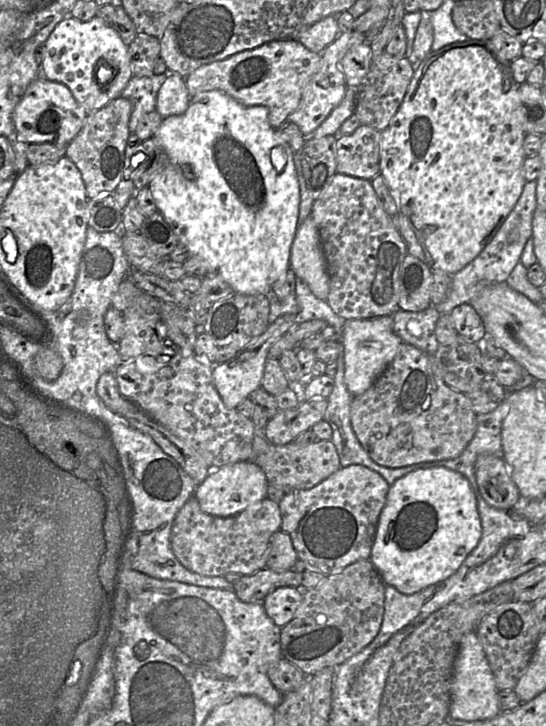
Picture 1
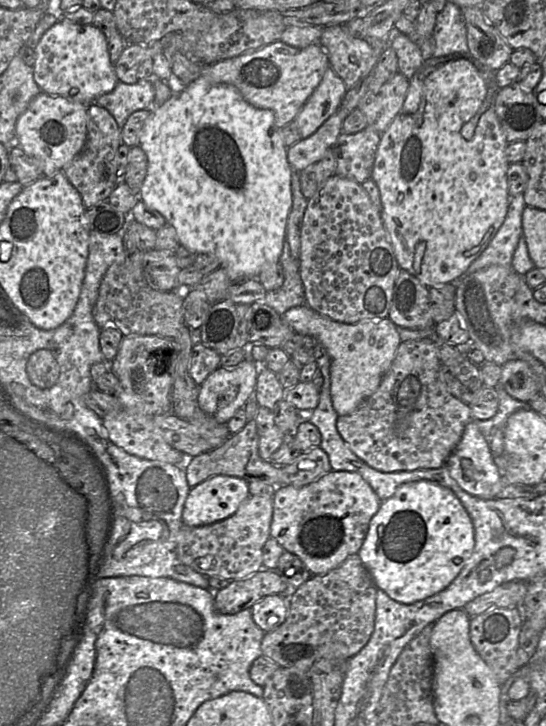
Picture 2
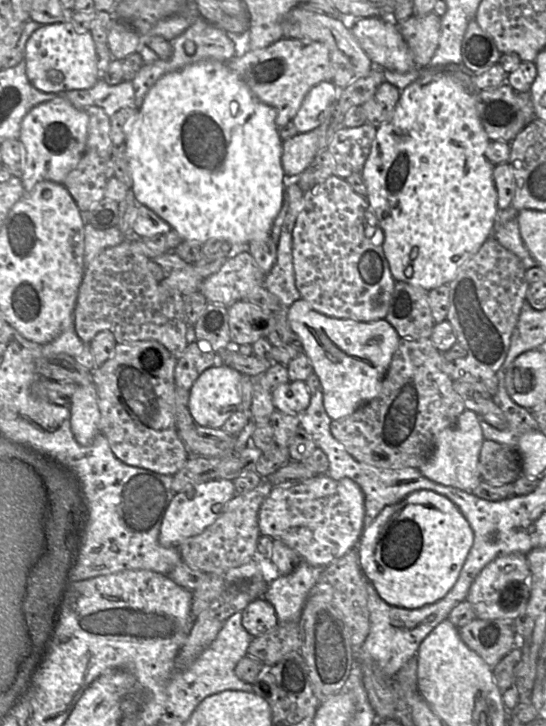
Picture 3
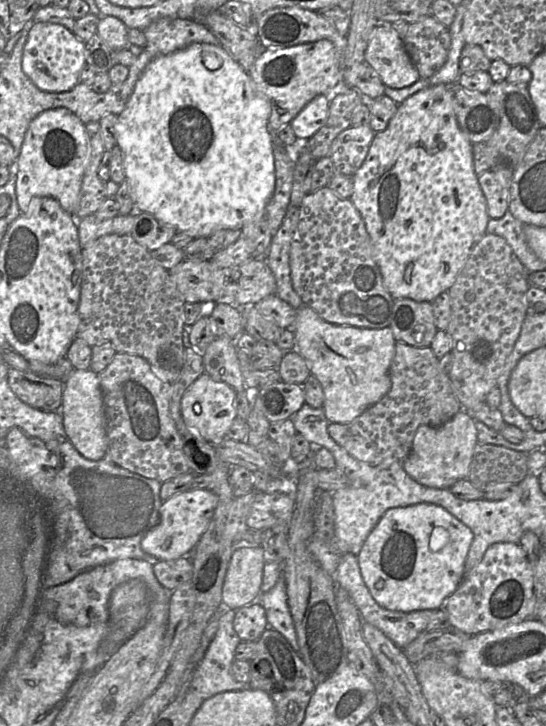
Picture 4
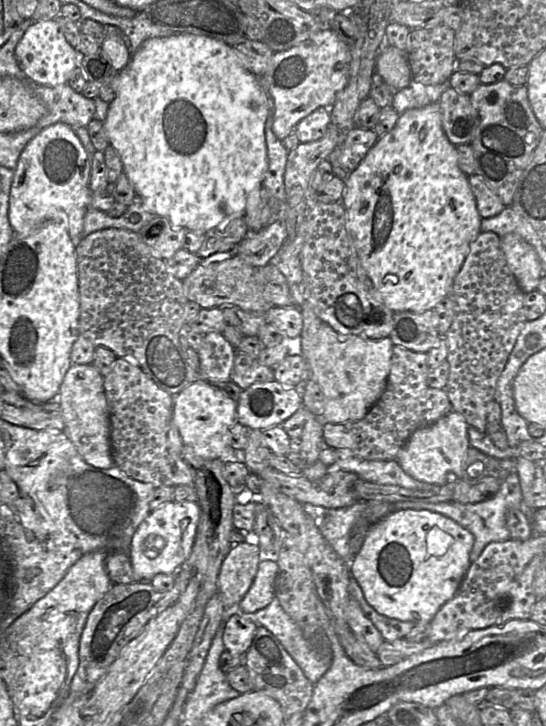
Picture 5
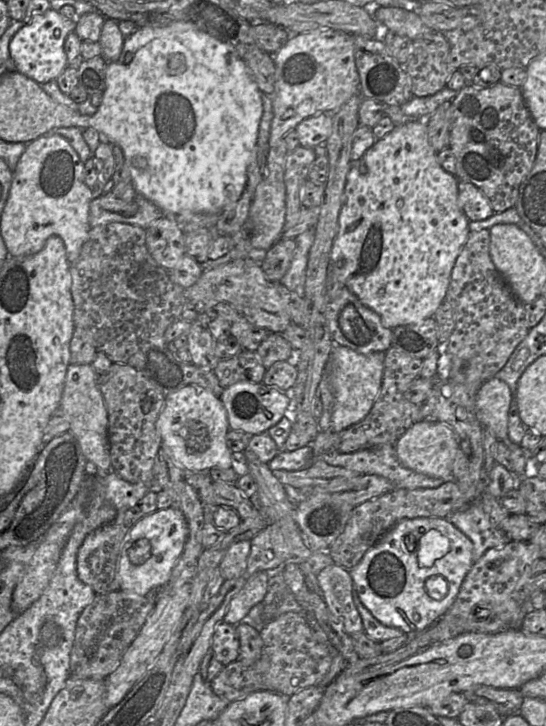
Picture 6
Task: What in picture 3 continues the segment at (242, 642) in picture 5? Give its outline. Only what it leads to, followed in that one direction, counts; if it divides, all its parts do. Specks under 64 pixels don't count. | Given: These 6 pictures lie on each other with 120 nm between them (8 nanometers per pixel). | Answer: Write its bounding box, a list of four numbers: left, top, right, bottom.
[241,597,278,638]

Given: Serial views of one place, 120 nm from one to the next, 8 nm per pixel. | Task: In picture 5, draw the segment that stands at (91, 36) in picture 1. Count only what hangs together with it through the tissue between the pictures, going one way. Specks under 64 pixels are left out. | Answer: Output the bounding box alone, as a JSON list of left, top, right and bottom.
[15,19,79,87]

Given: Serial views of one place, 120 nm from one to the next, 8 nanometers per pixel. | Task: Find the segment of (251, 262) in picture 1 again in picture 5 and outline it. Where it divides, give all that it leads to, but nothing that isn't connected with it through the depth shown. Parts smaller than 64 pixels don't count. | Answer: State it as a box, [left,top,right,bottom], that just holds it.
[104,34,268,234]

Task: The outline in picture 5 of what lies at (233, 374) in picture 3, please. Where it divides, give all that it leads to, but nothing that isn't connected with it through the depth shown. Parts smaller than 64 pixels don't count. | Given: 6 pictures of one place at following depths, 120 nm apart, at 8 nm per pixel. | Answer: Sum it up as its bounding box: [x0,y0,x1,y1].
[171,379,241,460]

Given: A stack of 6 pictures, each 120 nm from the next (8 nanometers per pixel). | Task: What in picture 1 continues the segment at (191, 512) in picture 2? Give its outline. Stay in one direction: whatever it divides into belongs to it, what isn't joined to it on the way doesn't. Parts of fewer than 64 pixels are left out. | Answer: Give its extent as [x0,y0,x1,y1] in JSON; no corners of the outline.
[194,461,269,517]

